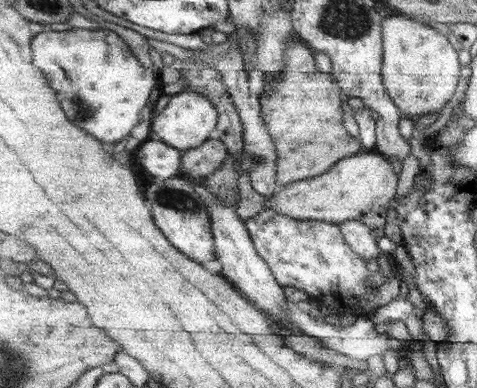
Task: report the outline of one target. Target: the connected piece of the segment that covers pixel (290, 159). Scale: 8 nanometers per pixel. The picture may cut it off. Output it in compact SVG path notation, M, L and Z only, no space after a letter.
M298 37L292 39L285 48L284 65L286 65L284 72L277 72L273 85L264 86L265 91L261 94L262 116L275 140L279 156L277 160L279 187L323 175L330 171L340 159L356 156L365 151L360 139L350 136L344 126L343 90L332 72L324 73L318 70L313 48Z

